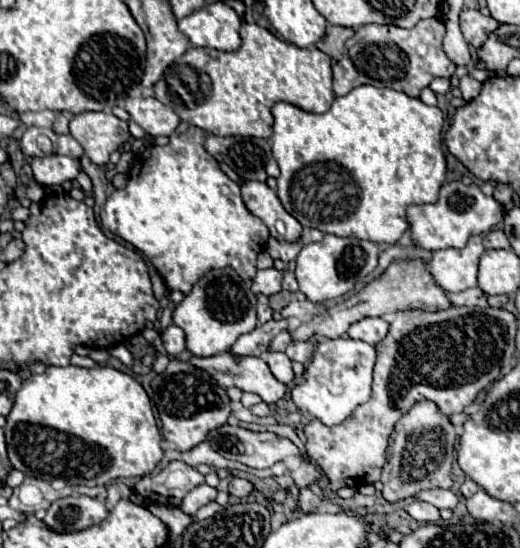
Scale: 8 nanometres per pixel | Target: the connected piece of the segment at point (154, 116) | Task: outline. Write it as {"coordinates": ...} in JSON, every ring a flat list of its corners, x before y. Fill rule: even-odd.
{"coordinates":[[155,97,129,99,125,109,131,115,131,119,139,127,143,127,151,137,169,135,179,125,179,115,173,111,173,107,163,105]]}

